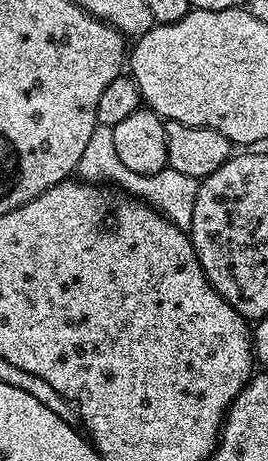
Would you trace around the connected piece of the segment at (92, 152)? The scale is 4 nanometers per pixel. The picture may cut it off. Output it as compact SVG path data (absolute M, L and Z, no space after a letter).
M98 124L94 128L92 136L88 140L87 149L81 154L76 170L83 181L97 184L116 184L114 186L121 191L161 212L178 228L189 229L192 220L192 209L196 202L196 190L200 182L188 174L172 170L169 166L156 175L133 173L117 157L116 146L113 145L111 125Z

